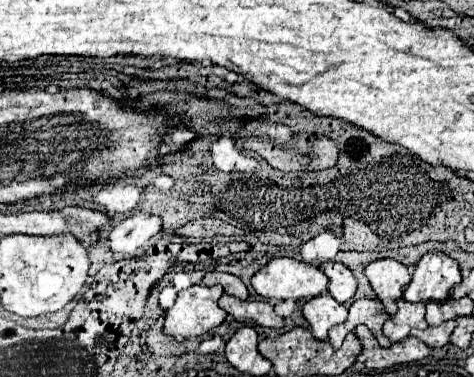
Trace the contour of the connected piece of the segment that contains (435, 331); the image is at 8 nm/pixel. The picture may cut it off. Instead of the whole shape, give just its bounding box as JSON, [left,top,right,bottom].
[411,320,457,348]

